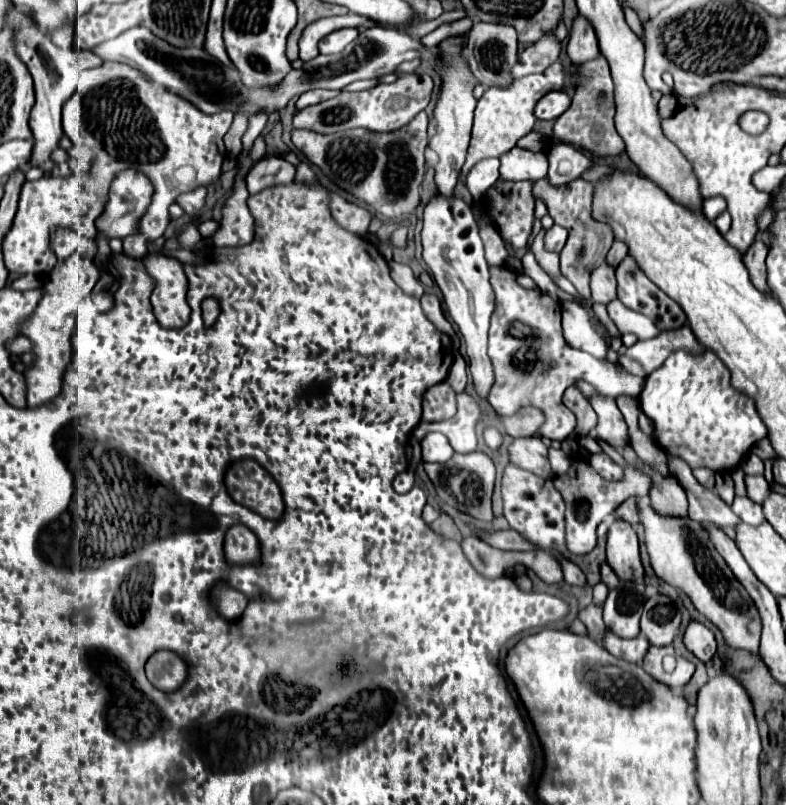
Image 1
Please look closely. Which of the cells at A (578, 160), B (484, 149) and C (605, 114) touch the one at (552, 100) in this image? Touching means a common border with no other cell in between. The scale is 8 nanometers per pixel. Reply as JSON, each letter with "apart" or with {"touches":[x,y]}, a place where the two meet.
{"A":"apart","B":{"touches":[540,99]},"C":{"touches":[565,110]}}

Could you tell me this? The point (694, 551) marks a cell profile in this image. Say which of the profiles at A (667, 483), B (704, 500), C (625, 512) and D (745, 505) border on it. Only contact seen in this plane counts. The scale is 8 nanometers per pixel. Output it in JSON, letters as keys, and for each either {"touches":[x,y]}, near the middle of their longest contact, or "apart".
{"A":{"touches":[662,515]},"B":{"touches":[694,519]},"C":{"touches":[637,514]},"D":"apart"}

